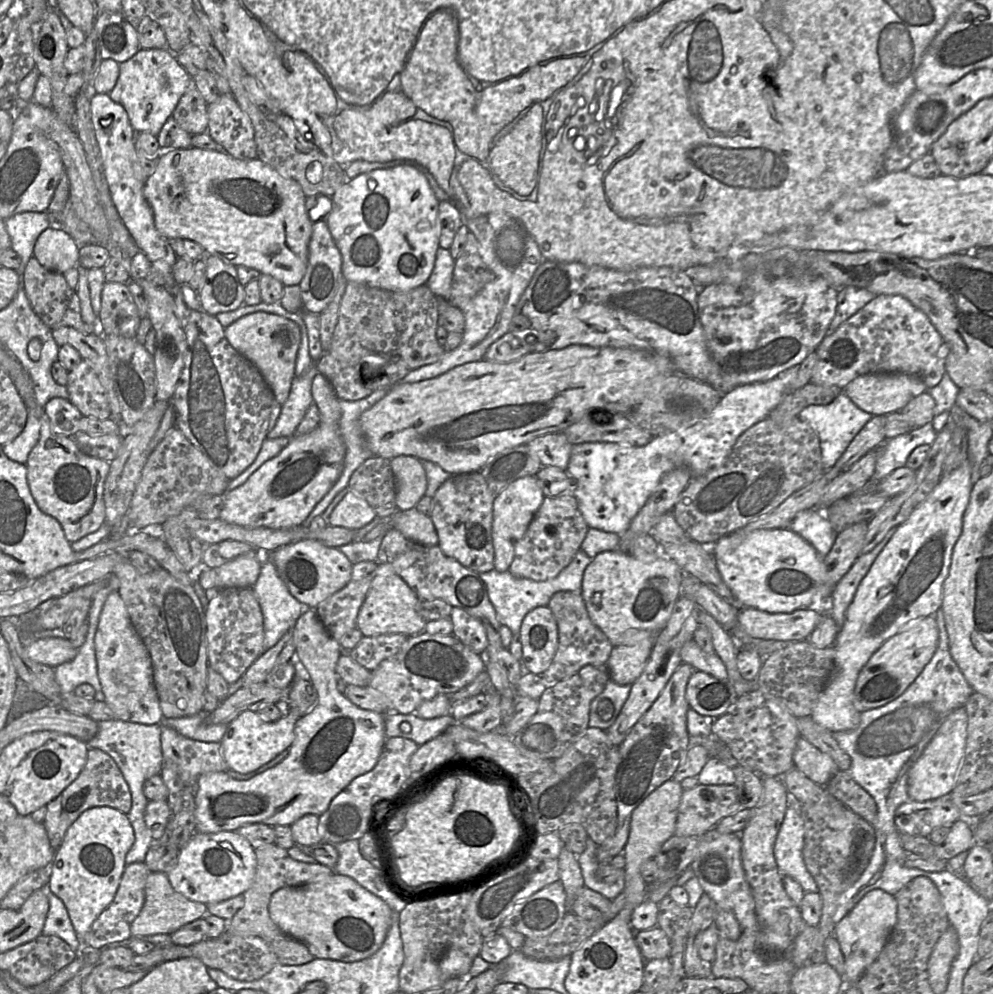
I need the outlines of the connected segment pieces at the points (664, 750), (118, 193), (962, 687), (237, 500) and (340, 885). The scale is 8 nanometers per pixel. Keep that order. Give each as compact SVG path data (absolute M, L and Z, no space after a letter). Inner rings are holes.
M681 663L657 700L631 728L619 746L620 764L615 778L617 828L612 837L598 846L596 859L599 864L608 863L623 852L629 836L632 812L650 793L673 779L682 758L693 744L687 730L687 711L690 706L686 699L686 688L695 671L690 664Z
M95 93L90 99L90 109L113 204L138 249L147 256L149 261L152 263L156 260L163 260L173 267L178 256L172 249L170 240L155 227L153 210L143 193L145 180L142 180L142 169L138 164L138 154L134 145L136 132L131 126L126 110L121 104L114 102L107 93ZM107 117L109 117L108 121ZM102 118L104 118L104 123L109 124L107 127L102 125Z
M941 608L934 616L939 630L937 648L911 685L892 702L862 712L855 729L833 733L839 746L851 758L849 774L876 802L877 818L875 823L871 823L876 834L875 847L883 848L887 843L887 833L900 834L894 823L895 811L910 799L907 780L911 765L949 714L965 706L974 692L951 656Z
M319 372L313 378L311 394L320 413L317 427L307 434L292 436L289 444L264 462L245 483L224 493L224 506L219 519L248 528L298 527L337 481L344 467L346 453L339 429L339 398L330 382Z
M334 872L302 885L277 890L270 899L269 915L282 932L303 942L314 958L354 962L368 958L379 950L391 925L393 911L353 878Z

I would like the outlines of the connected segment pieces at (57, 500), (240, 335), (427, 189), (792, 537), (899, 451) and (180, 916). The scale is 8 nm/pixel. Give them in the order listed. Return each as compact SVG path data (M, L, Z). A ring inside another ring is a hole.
M44 408L40 409L40 437L25 464L27 482L38 508L55 518L62 526L66 539L73 543L105 523L103 494L110 464L83 453L72 437L55 433Z
M255 312L238 319L224 331L228 342L256 366L275 399L282 405L287 400L295 377L295 362L301 341L299 325L275 314Z
M398 165L388 169L372 170L360 174L353 179L348 178L346 182L335 191L331 198L332 209L325 222L341 253L342 275L348 282L354 281L370 287L400 292L409 291L427 282L435 265L437 250L440 247L439 200L422 172L410 165Z
M789 528L756 530L750 533L735 531L708 545L723 581L743 607L768 613L791 613L800 609L812 609L821 614L831 610L834 586L828 584L823 558L800 535Z
M932 422L910 432L884 441L877 448L877 460L874 474L870 480L873 487L890 475L894 470L904 467L909 455L921 445L931 446L937 437Z
M150 873L145 884L143 908L131 924L131 935L135 938L156 934L171 935L182 926L202 918L207 914L207 905L194 902L176 892L165 873Z

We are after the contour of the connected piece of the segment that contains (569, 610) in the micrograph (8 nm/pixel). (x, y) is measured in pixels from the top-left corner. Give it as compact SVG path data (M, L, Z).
M556 592L547 606L557 621L558 647L549 667L541 674L546 686L573 676L585 665L606 665L614 647L607 636L590 619L581 593Z

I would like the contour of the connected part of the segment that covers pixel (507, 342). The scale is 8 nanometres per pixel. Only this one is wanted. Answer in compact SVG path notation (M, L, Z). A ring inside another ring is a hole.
M510 330L489 346L484 359L499 363L518 360L528 353L537 352L536 342L537 337L530 330Z

